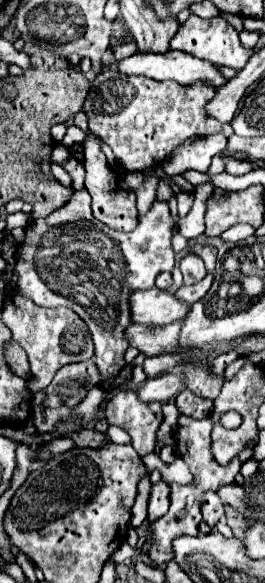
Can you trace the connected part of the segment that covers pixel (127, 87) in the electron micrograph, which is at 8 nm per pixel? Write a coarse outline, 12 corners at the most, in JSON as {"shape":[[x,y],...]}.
{"shape":[[104,68],[84,100],[90,132],[126,172],[192,136],[212,86]]}

